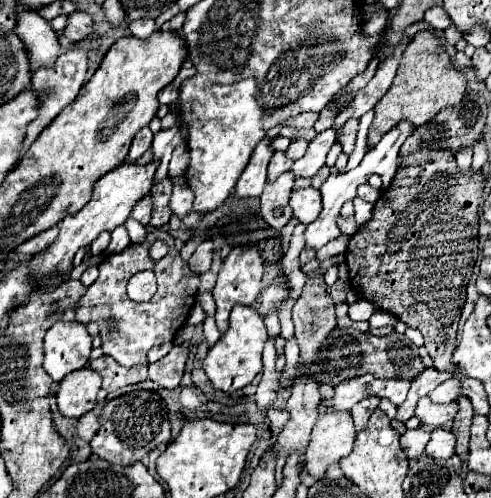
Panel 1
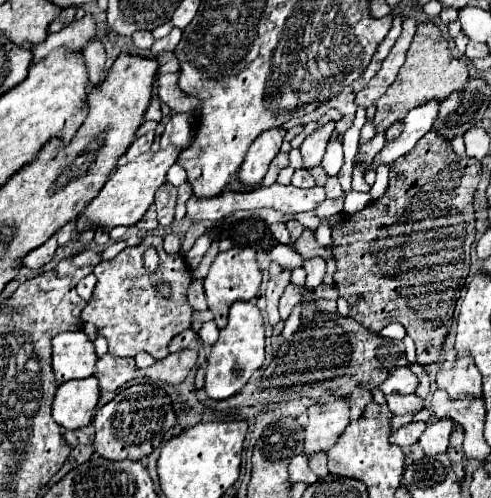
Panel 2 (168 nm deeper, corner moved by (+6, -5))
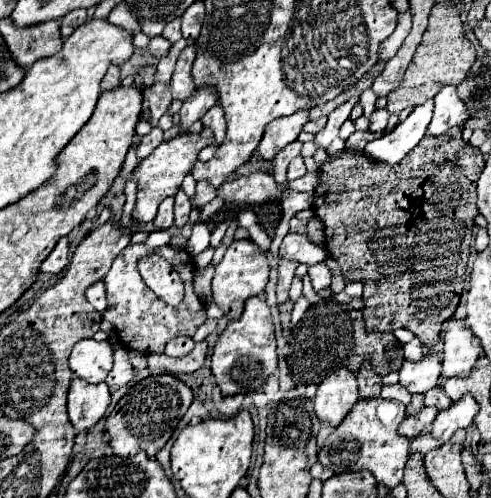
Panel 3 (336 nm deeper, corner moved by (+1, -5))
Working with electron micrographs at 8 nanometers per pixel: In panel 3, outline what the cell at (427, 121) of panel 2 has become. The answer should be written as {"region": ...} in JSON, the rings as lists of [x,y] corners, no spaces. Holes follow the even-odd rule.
{"region":[[[443,87],[443,91],[439,91],[435,95],[435,109],[433,109],[433,119],[427,127],[427,135],[443,135],[449,127],[455,125],[463,125],[469,115],[467,109],[463,107],[463,101],[457,97],[455,87]]]}

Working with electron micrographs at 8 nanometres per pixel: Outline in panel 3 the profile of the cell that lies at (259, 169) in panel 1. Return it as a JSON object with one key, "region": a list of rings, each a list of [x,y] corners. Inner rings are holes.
{"region":[[[297,111],[291,117],[283,117],[283,119],[275,119],[267,125],[265,135],[257,147],[257,155],[263,161],[273,161],[273,157],[291,141],[297,139],[297,135],[301,133],[301,127],[307,123],[309,111]]]}

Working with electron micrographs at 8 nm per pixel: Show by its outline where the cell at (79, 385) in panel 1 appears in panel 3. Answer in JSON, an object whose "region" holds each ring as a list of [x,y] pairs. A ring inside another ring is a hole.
{"region":[[[73,379],[67,395],[69,421],[75,431],[85,431],[93,427],[107,411],[111,403],[109,387],[105,383],[85,383],[83,379]]]}

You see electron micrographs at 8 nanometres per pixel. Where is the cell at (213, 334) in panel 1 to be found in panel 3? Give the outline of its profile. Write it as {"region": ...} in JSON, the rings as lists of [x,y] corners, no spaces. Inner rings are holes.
{"region":[[[207,319],[207,321],[197,329],[197,333],[193,335],[193,341],[195,341],[195,343],[205,341],[205,337],[215,331],[215,327],[217,327],[217,319]]]}

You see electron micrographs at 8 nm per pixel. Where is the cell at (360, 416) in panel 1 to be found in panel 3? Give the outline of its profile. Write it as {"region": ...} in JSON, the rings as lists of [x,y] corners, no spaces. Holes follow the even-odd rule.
{"region":[[[365,363],[357,375],[359,383],[359,397],[361,399],[377,399],[381,393],[381,377],[371,369],[369,363]]]}

